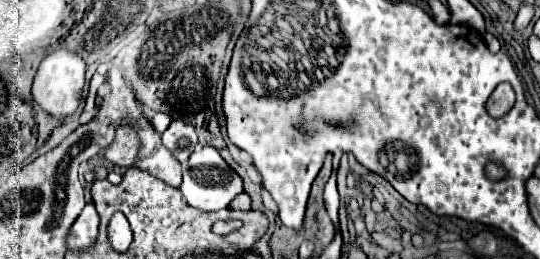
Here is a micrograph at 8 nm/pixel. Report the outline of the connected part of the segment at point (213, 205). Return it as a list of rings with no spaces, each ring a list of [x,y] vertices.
[[[204,146],[204,148],[198,148],[196,152],[192,152],[190,160],[184,166],[184,180],[182,180],[180,190],[190,206],[206,210],[206,212],[228,208],[230,202],[240,192],[244,192],[242,178],[226,164],[226,160],[220,156],[220,152],[214,146]]]

